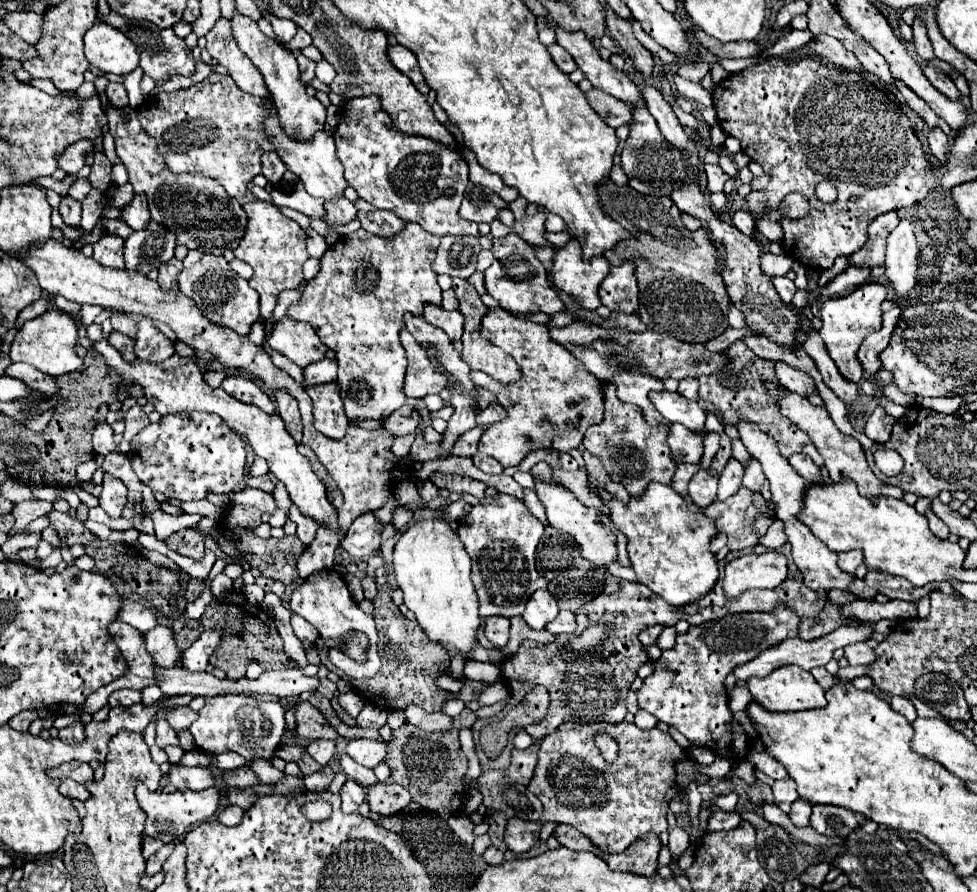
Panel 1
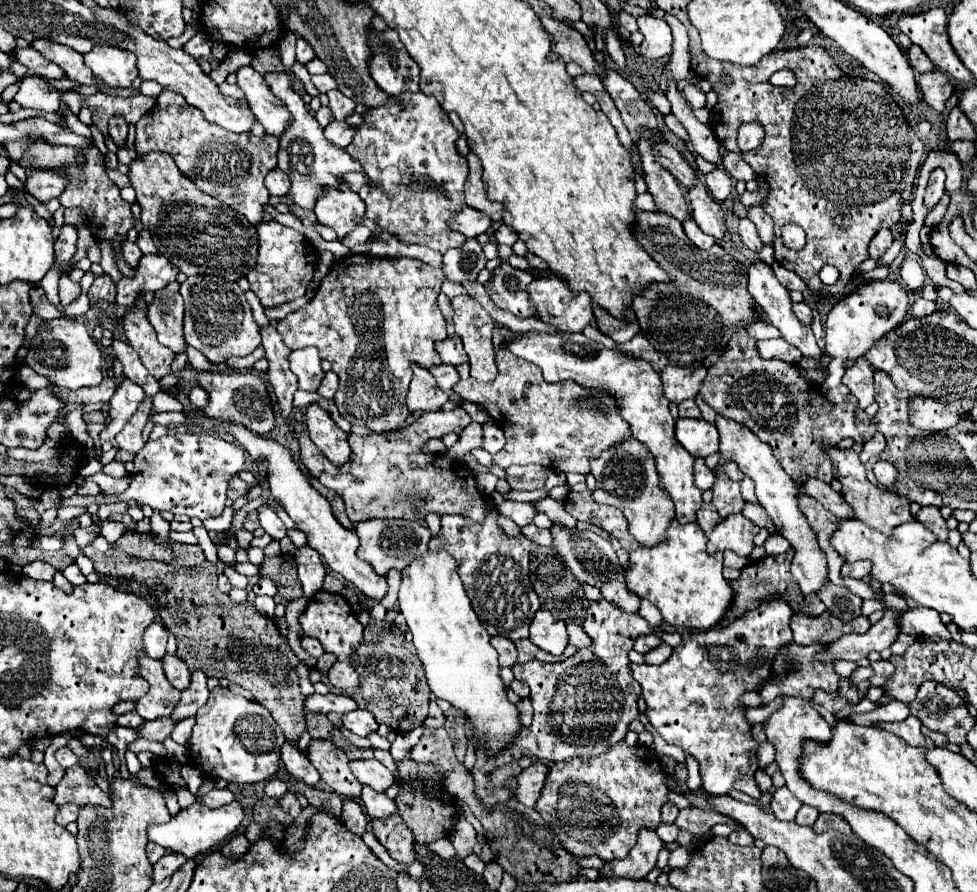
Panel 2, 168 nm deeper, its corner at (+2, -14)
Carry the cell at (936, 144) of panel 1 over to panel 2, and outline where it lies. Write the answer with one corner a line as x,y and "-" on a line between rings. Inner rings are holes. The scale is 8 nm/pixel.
940,167
932,171
928,187
926,187
926,197
924,197
928,209
932,209
940,201
940,197
944,195
944,179
946,179
946,173

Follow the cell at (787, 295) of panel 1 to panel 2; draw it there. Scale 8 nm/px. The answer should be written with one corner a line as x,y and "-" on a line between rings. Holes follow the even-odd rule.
802,301
802,303
794,303
794,313
796,313
796,317
804,323
804,325
810,325
810,319
812,319
812,311
810,311
810,307

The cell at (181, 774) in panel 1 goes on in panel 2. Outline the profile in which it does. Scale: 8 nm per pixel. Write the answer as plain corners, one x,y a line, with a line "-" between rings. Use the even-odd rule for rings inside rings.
212,789
206,795
196,795
196,801
206,807
222,807
224,803
232,803
234,795
230,789

